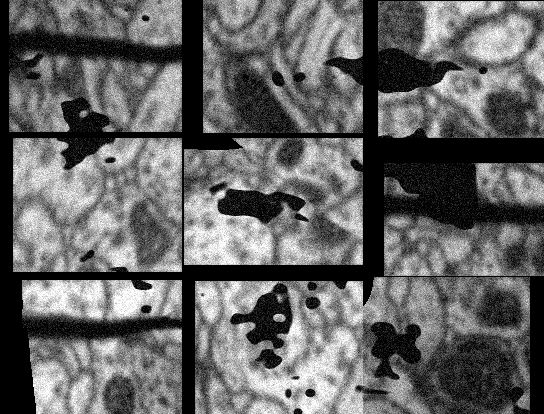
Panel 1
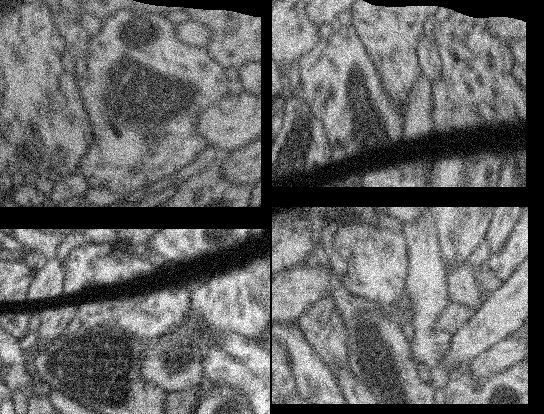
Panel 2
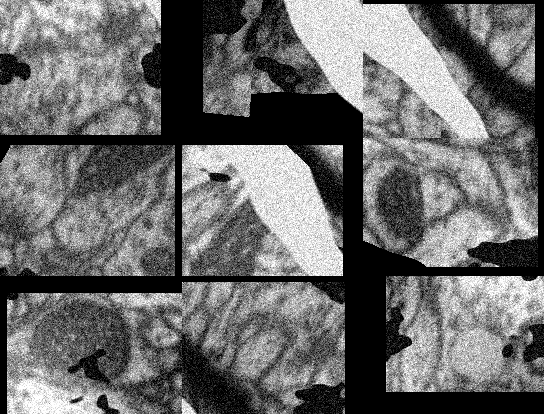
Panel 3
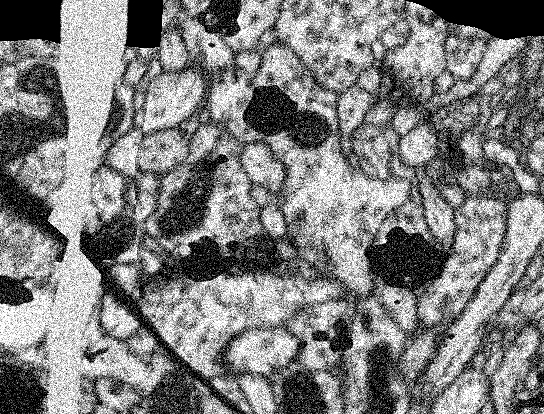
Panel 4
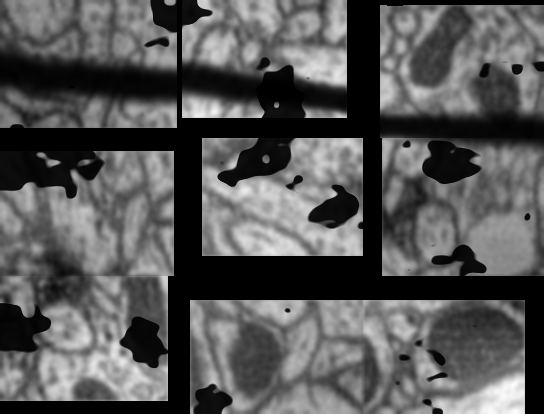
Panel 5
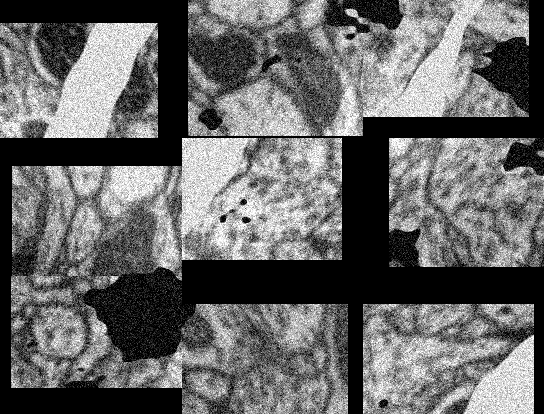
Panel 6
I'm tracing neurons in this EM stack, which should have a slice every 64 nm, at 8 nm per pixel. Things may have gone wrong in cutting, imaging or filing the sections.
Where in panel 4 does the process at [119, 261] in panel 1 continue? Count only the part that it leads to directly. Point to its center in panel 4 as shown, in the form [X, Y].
[336, 220]

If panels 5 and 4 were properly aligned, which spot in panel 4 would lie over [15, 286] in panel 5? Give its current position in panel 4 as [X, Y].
[523, 344]

